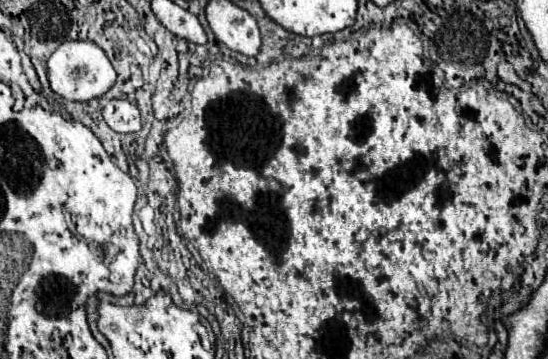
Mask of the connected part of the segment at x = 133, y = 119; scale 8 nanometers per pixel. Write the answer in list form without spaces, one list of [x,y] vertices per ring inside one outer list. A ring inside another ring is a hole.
[[[126,99],[104,101],[102,117],[106,125],[116,133],[136,133],[142,127],[138,107]]]

